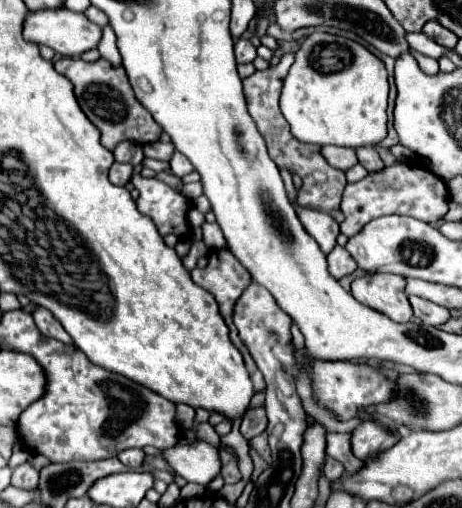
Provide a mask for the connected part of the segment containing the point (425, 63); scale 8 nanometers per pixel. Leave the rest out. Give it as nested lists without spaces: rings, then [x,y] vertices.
[[[412,51],[412,55],[414,55],[414,59],[418,61],[418,65],[420,65],[420,69],[422,69],[424,73],[428,73],[428,75],[436,75],[436,73],[438,73],[438,61],[436,61],[436,59],[426,57],[426,55],[418,53],[418,51]]]

